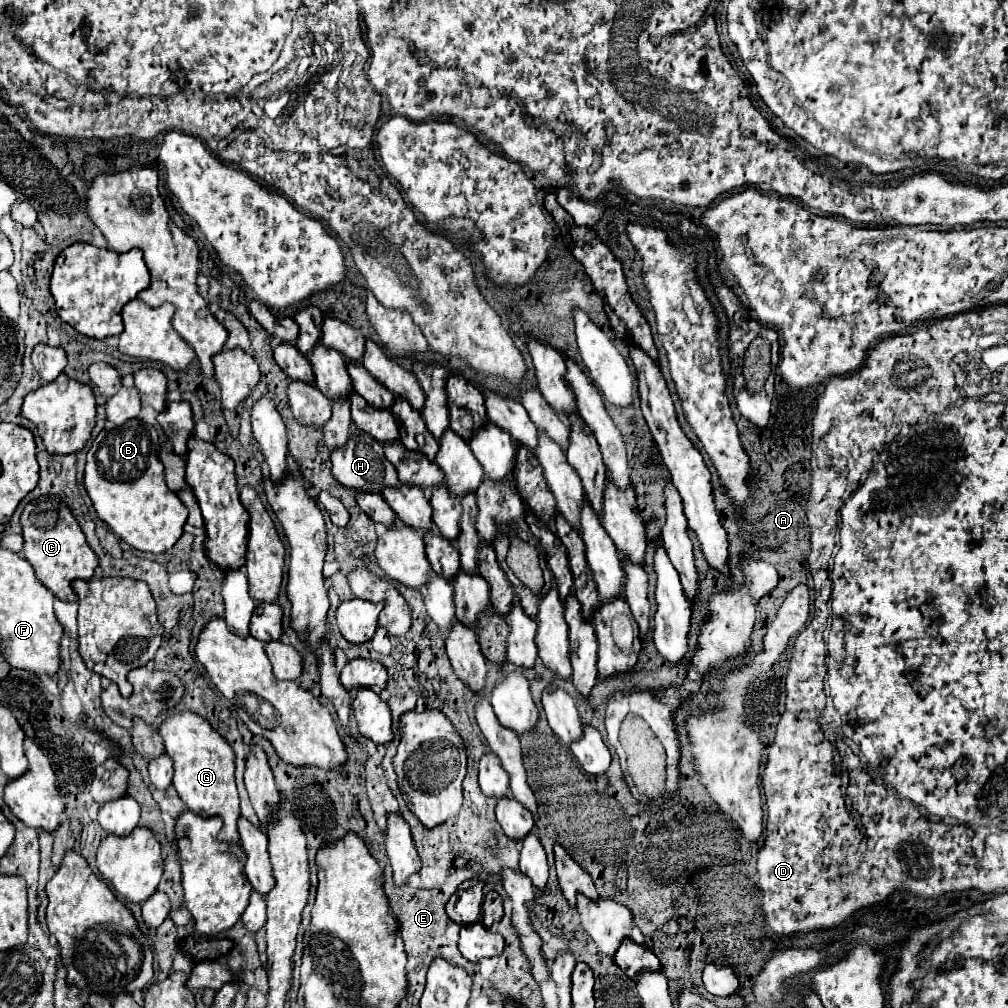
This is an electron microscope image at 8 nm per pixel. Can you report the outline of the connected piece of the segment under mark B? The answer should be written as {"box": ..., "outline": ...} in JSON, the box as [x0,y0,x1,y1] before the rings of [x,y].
{"box":[85,419,187,555],"outline":[[[131,419],[111,431],[103,429],[87,453],[85,487],[99,519],[125,543],[133,545],[133,549],[157,555],[171,549],[183,535],[187,509],[165,485],[159,461],[159,437],[149,423]]]}

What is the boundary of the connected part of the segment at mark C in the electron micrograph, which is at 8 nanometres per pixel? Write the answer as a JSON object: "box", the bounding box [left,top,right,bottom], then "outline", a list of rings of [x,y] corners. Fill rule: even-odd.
{"box":[21,495,99,601],"outline":[[[51,495],[49,499],[41,501],[31,501],[23,515],[21,515],[21,525],[23,525],[23,537],[25,537],[25,559],[33,565],[37,579],[53,591],[61,601],[77,601],[77,595],[71,587],[73,579],[91,579],[99,559],[93,553],[93,549],[87,545],[87,539],[71,515],[69,507],[65,505],[63,499],[57,495]]]}

